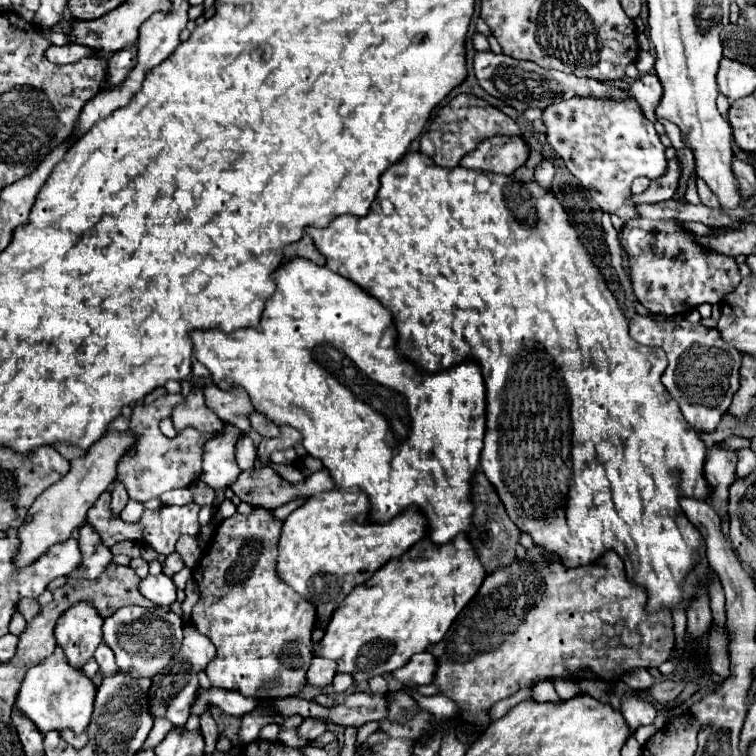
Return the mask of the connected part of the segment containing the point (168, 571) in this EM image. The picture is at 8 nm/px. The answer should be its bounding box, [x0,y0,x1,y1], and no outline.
[162,552,184,578]

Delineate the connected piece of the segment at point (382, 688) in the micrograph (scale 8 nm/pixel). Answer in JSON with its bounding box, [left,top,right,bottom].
[369,676,388,695]

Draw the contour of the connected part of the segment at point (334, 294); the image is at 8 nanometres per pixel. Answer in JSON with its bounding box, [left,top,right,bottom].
[192,258,486,544]

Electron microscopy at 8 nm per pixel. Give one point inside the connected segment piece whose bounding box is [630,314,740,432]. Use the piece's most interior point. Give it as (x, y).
(702, 376)

